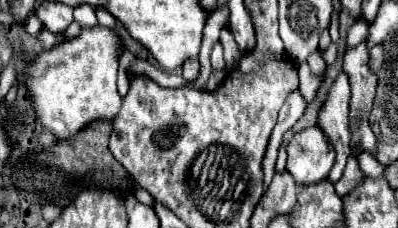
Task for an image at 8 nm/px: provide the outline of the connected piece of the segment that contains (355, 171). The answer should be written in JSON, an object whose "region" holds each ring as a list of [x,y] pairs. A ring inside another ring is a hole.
{"region":[[[362,150],[348,158],[348,164],[346,164],[346,170],[344,170],[342,178],[334,184],[338,196],[346,196],[346,194],[350,194],[350,192],[352,192],[354,188],[358,188],[360,182],[364,180],[364,172],[362,172],[360,166],[358,166],[358,156],[360,156],[360,154],[362,154]]]}

